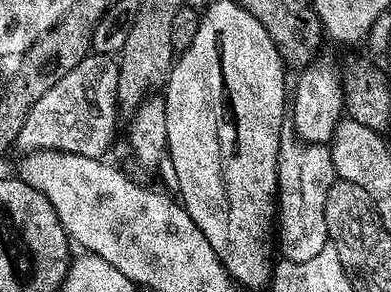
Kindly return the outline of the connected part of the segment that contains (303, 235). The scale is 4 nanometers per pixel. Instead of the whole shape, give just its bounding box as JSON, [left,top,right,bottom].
[276,129,337,262]

